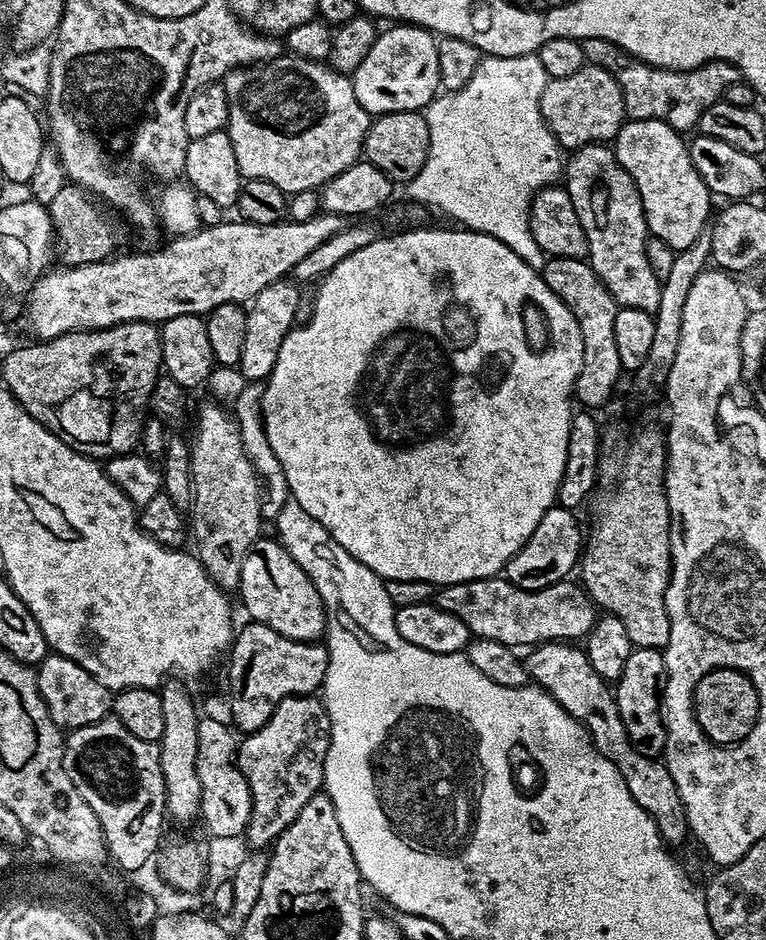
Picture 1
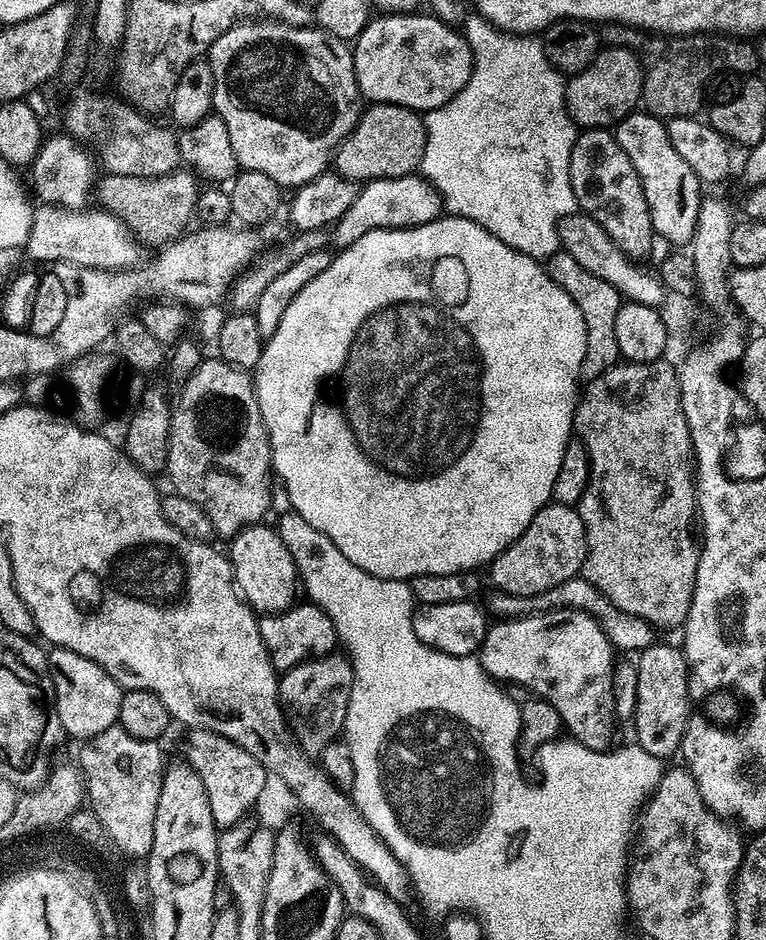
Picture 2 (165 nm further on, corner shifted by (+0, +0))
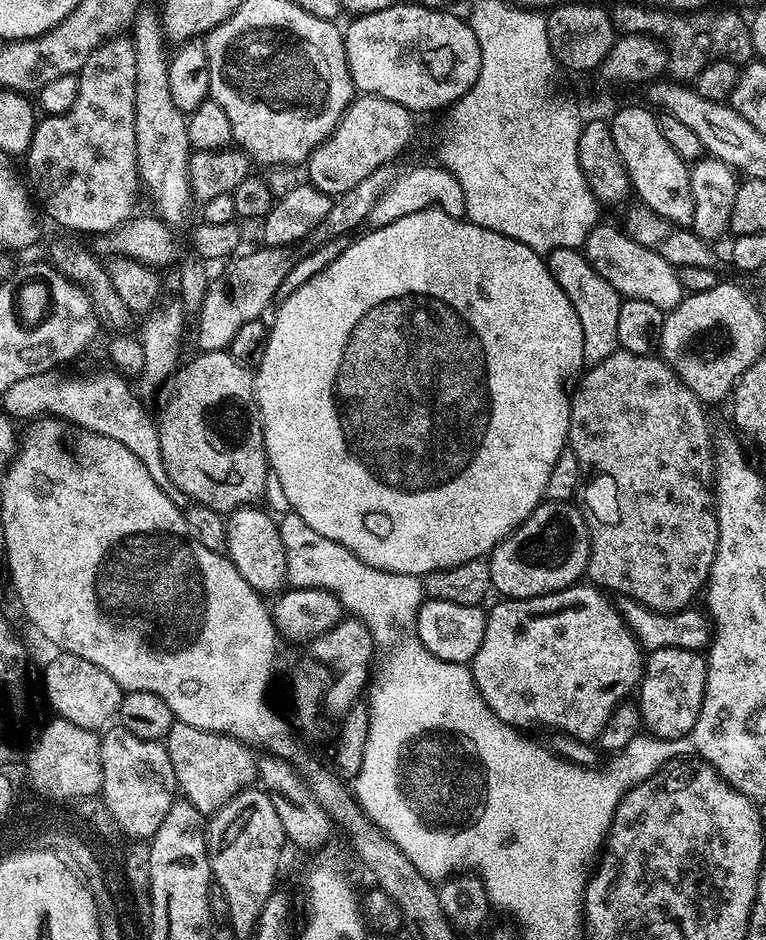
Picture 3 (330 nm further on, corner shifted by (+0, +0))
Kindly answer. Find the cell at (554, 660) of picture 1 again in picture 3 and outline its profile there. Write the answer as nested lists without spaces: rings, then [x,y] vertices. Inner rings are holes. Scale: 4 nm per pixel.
[[[577,582],[570,588],[564,588],[561,592],[551,592],[545,596],[535,596],[525,600],[501,599],[501,604],[496,604],[493,608],[487,609],[488,621],[486,622],[486,634],[482,634],[482,646],[478,646],[478,654],[470,661],[472,669],[472,681],[476,683],[476,689],[482,694],[486,706],[492,711],[502,723],[508,724],[517,730],[528,730],[537,724],[540,728],[553,728],[556,732],[565,732],[568,736],[573,736],[576,740],[595,741],[599,737],[602,726],[606,726],[606,718],[610,718],[612,711],[625,703],[628,696],[637,691],[640,680],[644,677],[645,653],[642,651],[640,643],[637,642],[635,634],[628,629],[628,623],[624,621],[619,607],[607,600],[601,589],[588,582]]]

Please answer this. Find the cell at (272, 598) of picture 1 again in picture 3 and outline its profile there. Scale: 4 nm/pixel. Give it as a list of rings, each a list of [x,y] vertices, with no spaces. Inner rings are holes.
[[[245,506],[235,508],[227,513],[228,522],[228,551],[226,553],[232,565],[250,582],[255,592],[261,594],[275,593],[286,584],[286,550],[282,550],[280,525],[263,507]]]

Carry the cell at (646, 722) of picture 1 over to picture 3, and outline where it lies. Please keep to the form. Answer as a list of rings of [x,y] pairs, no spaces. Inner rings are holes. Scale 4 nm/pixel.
[[[663,648],[647,653],[644,677],[638,689],[638,707],[643,727],[659,740],[684,740],[691,737],[694,722],[702,710],[706,694],[708,661],[700,652],[685,648]]]

